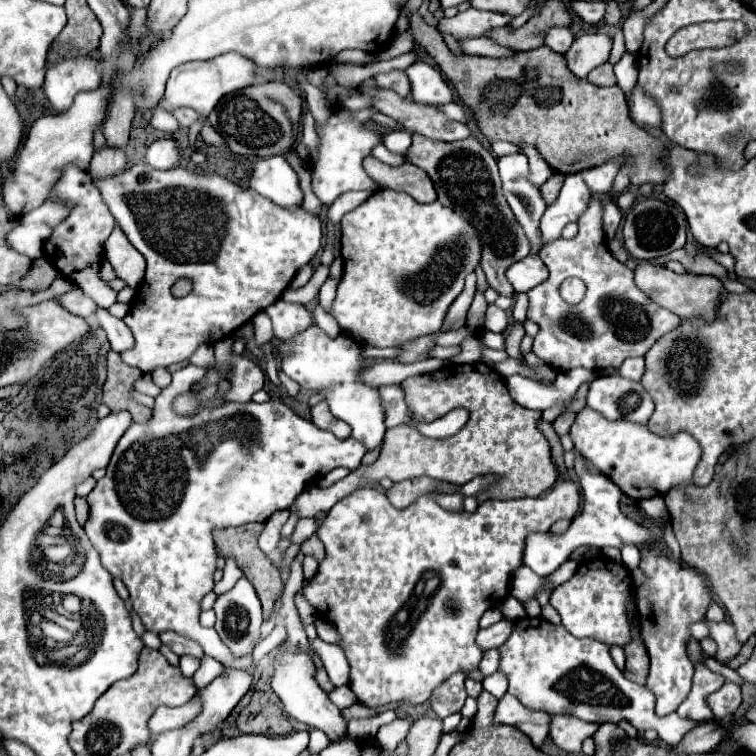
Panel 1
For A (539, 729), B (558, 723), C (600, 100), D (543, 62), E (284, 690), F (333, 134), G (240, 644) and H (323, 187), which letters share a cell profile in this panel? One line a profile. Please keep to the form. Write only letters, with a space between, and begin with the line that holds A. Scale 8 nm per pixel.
A
B
C D
E
F H
G

